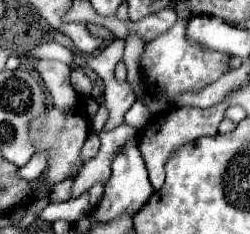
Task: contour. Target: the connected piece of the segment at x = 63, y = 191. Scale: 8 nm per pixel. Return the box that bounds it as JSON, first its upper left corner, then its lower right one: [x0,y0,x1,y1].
[50,178,73,202]

